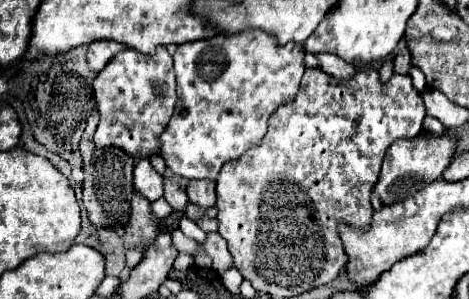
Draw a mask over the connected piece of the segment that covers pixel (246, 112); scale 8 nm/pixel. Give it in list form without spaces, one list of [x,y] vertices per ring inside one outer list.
[[[247,29],[247,31],[241,31],[237,35],[217,35],[217,37],[211,37],[211,39],[201,39],[201,41],[193,41],[193,43],[185,43],[185,45],[179,45],[175,55],[173,55],[173,61],[175,61],[175,75],[177,75],[177,95],[179,95],[179,101],[177,101],[177,107],[175,107],[175,113],[167,125],[167,129],[163,131],[163,135],[159,137],[161,139],[161,155],[167,163],[167,167],[175,173],[175,175],[181,175],[185,179],[217,179],[221,167],[225,161],[229,159],[237,159],[245,153],[245,149],[249,149],[251,145],[257,145],[261,141],[261,137],[265,135],[267,131],[267,121],[269,117],[277,111],[277,107],[283,103],[283,99],[287,97],[293,97],[297,93],[297,87],[301,83],[301,77],[305,73],[305,51],[303,51],[303,43],[289,43],[289,45],[277,45],[277,39],[261,29]]]

